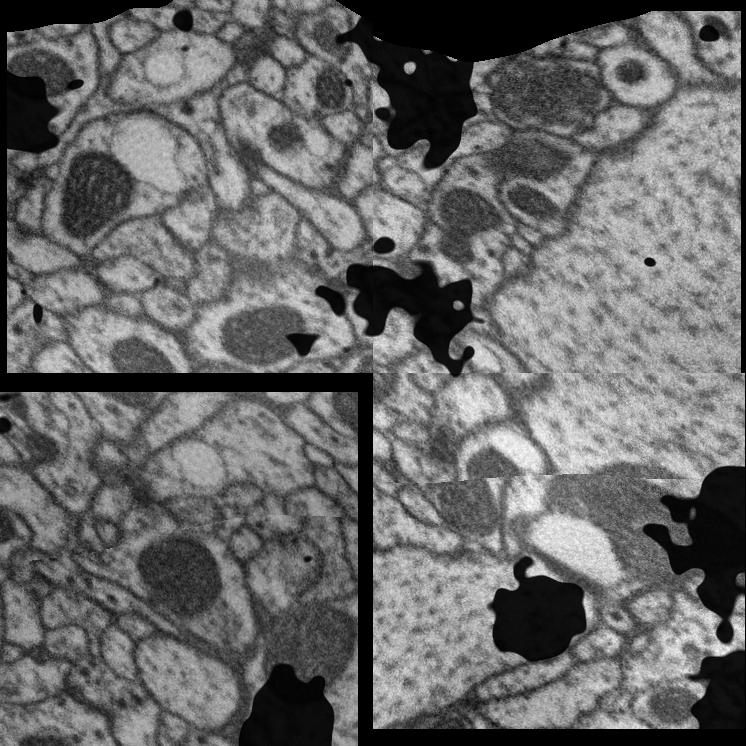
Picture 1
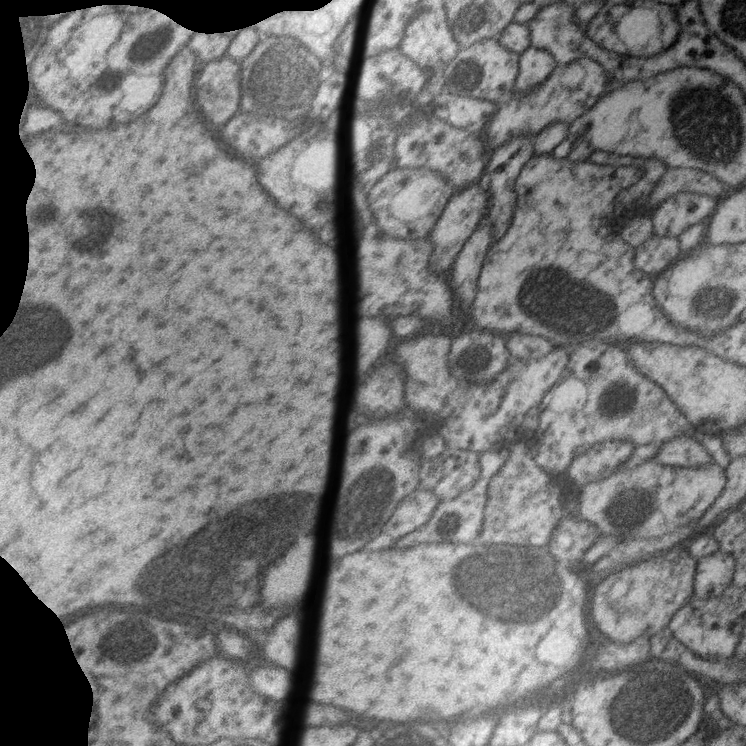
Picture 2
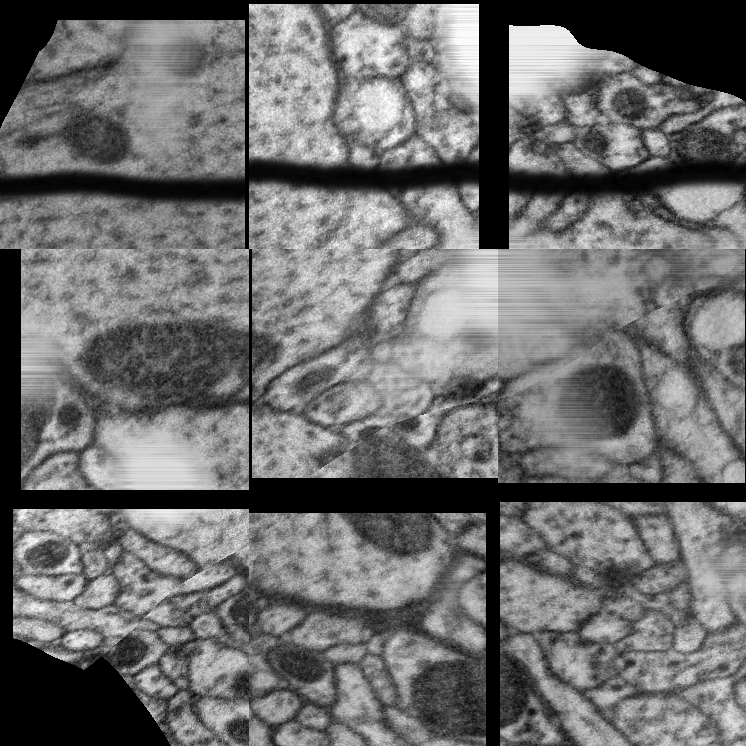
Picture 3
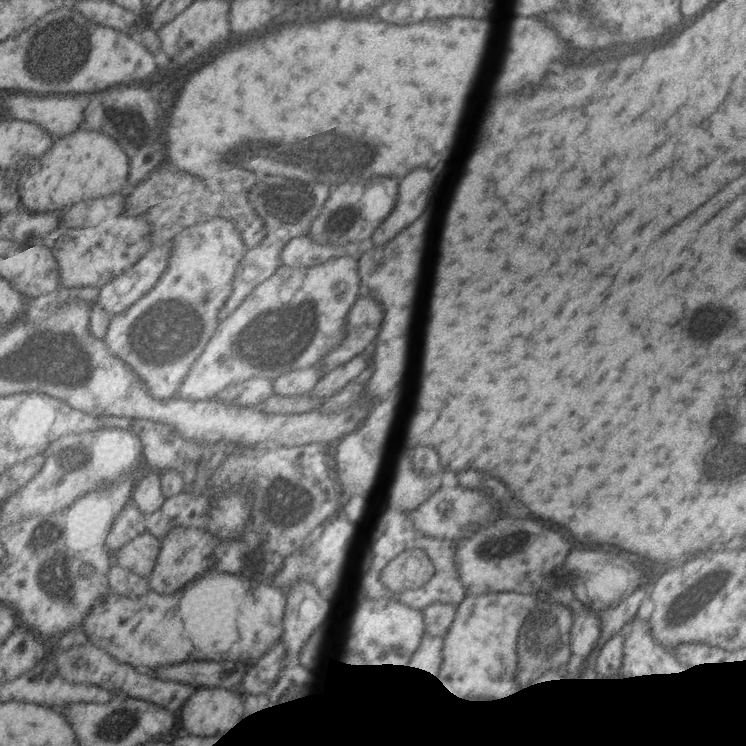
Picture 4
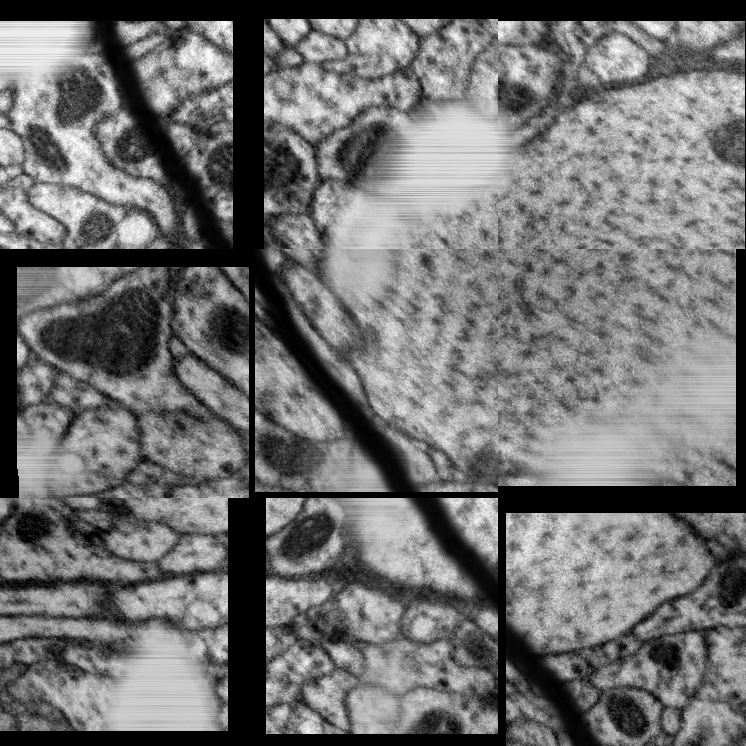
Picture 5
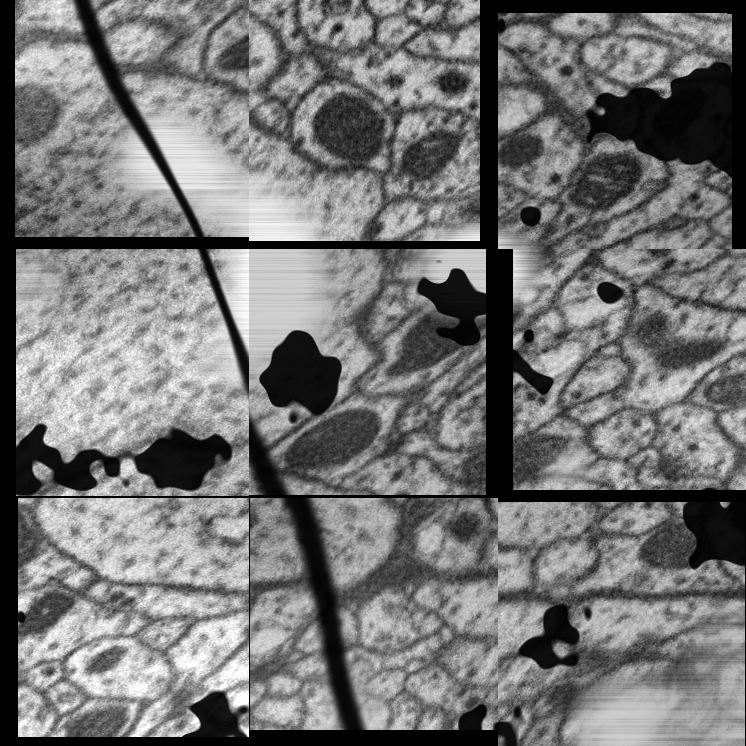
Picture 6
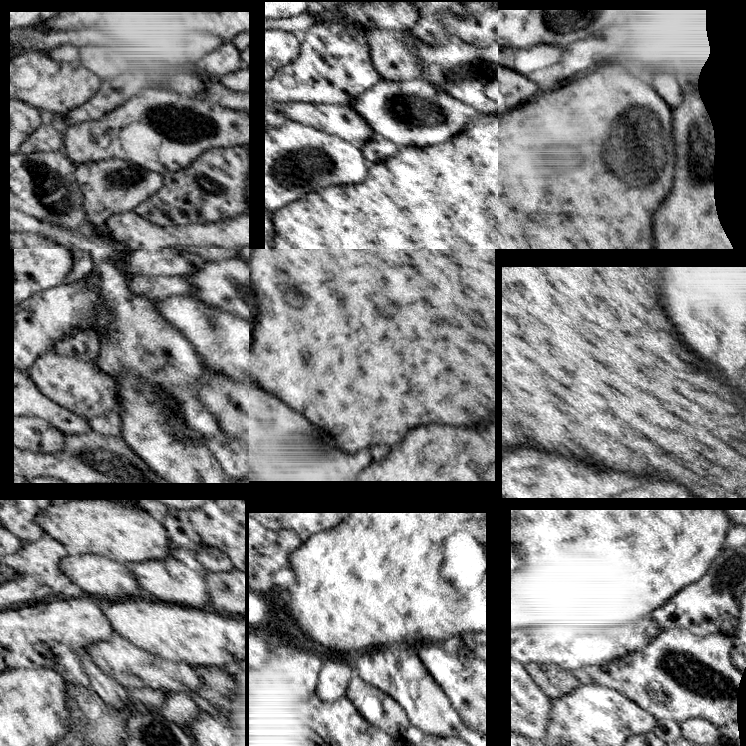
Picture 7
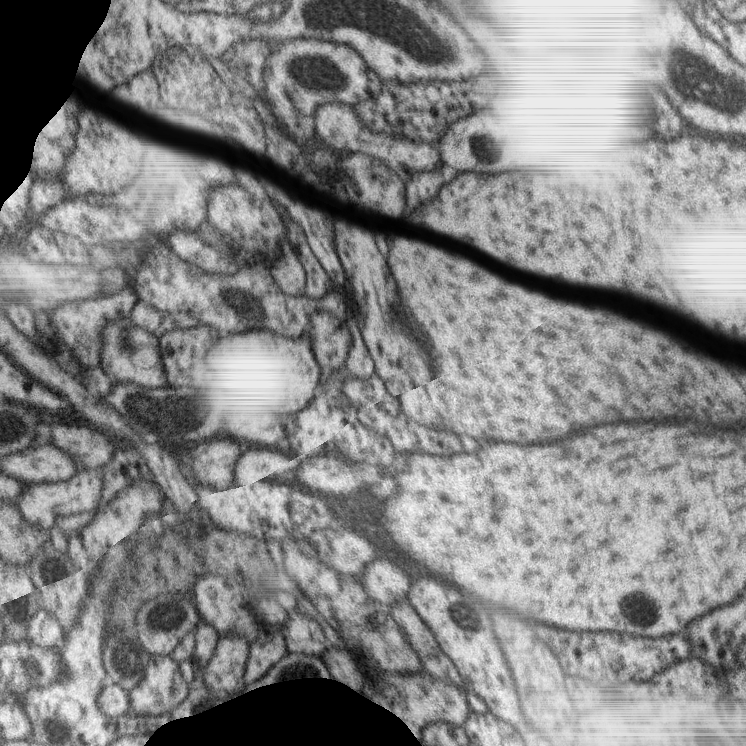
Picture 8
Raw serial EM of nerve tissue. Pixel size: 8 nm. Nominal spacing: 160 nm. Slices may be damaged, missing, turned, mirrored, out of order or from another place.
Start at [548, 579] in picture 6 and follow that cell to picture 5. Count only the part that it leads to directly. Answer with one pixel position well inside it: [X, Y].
[142, 542]

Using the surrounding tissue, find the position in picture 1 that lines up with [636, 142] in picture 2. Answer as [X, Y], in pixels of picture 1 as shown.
[174, 184]

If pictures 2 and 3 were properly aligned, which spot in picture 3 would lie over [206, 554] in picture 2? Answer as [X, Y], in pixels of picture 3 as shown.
[125, 338]

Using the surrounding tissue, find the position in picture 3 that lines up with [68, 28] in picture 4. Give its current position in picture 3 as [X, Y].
[437, 704]

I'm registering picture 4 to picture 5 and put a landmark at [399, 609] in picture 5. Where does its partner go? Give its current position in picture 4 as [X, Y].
[234, 37]

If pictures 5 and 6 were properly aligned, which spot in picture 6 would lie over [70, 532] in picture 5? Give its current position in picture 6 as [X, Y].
[648, 552]

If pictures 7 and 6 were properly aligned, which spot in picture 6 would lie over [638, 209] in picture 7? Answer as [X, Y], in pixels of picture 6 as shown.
[38, 159]

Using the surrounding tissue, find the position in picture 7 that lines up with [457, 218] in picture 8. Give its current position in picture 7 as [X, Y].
[295, 244]

